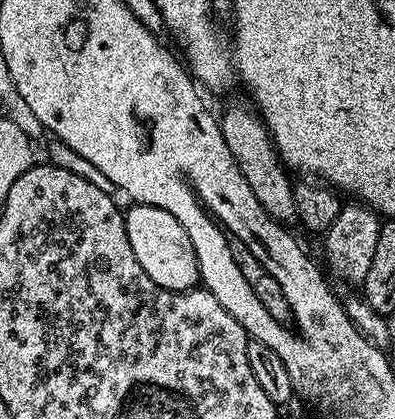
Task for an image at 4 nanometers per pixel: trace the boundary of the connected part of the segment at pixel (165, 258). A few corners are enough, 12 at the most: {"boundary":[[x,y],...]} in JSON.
{"boundary":[[152,204],[125,212],[141,270],[165,290],[200,283],[185,226]]}

